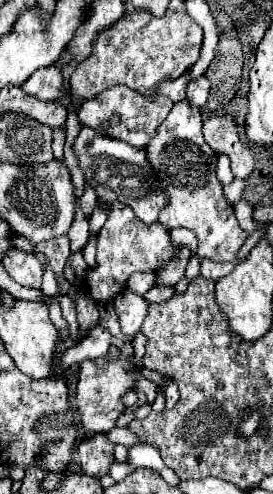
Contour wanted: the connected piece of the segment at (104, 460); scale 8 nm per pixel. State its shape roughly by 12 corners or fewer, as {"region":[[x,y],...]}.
{"region":[[105,434],[83,440],[77,450],[85,474],[109,474],[115,444]]}

